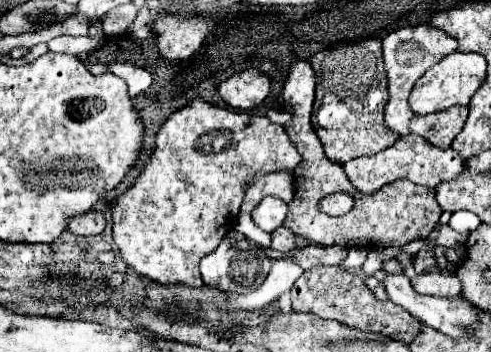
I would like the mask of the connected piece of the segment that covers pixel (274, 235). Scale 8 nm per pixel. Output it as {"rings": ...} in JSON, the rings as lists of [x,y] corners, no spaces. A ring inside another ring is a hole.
{"rings":[[[279,226],[277,230],[271,232],[271,248],[285,252],[285,254],[291,252],[295,248],[295,234],[289,228]]]}

